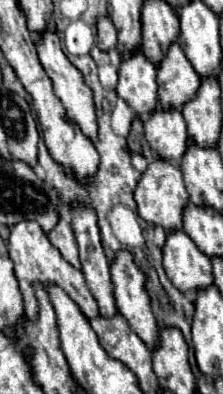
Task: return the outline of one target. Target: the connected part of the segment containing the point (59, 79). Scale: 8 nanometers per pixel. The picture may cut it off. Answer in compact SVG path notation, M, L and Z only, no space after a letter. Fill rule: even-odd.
M52 30L44 32L40 38L36 38L36 48L38 48L38 58L40 58L46 74L52 78L54 94L62 100L62 104L66 108L66 116L82 130L82 134L88 140L98 142L98 116L96 116L96 106L94 106L94 94L92 94L90 86L84 82L82 72L62 52L62 42L60 42L58 34Z

